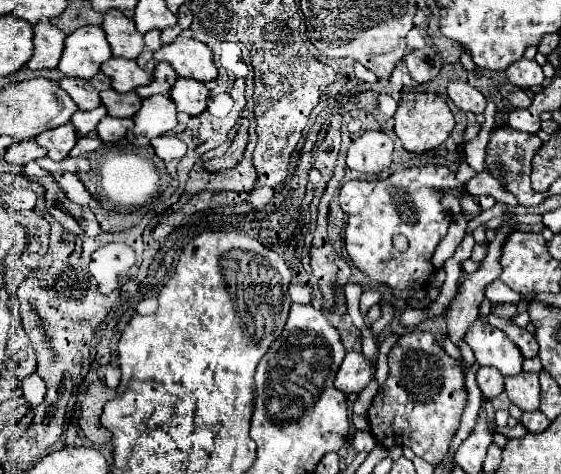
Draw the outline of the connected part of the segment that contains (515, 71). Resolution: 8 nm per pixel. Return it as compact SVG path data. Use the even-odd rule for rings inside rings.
M519 59L519 61L511 63L505 69L505 77L509 83L525 87L525 89L529 89L533 85L541 85L545 79L541 65L537 61L529 61L529 59Z

